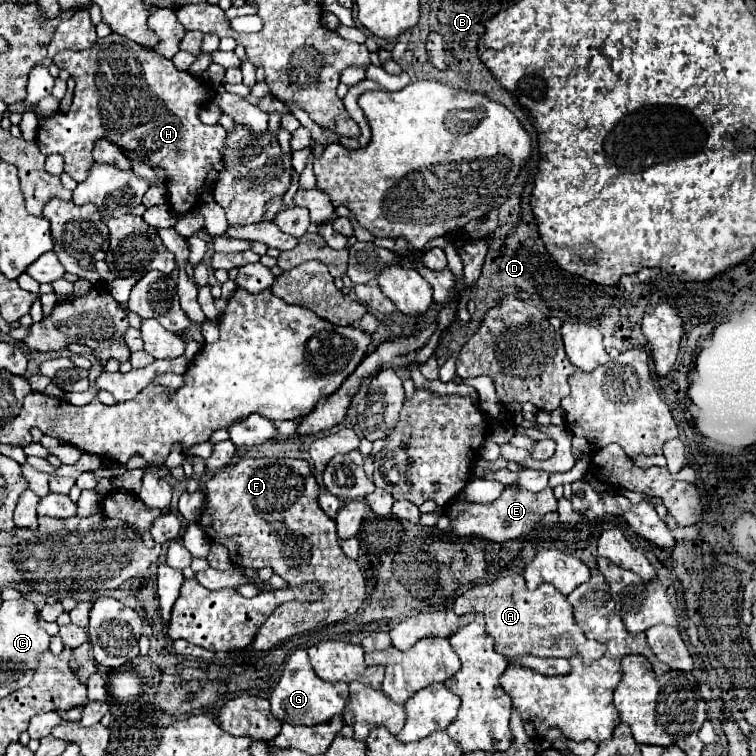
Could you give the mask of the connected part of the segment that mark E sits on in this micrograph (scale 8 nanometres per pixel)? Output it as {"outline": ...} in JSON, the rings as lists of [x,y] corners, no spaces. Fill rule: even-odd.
{"outline":[[[514,484],[514,486],[506,486],[504,492],[500,494],[500,498],[490,504],[474,504],[474,502],[468,502],[464,498],[464,494],[458,494],[442,510],[452,520],[452,534],[454,536],[458,536],[458,538],[480,536],[480,538],[486,538],[492,542],[506,542],[512,538],[520,538],[522,534],[528,534],[544,514],[554,512],[556,498],[552,494],[552,488],[544,488],[542,492],[534,494],[534,492],[528,492],[526,488]]]}

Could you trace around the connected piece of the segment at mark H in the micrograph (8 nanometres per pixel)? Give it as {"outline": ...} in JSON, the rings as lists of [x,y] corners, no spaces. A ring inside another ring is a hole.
{"outline":[[[114,32],[94,42],[92,48],[86,48],[80,52],[74,52],[74,50],[58,52],[54,56],[54,64],[70,72],[70,76],[76,80],[76,90],[74,90],[74,100],[68,112],[56,112],[44,118],[38,116],[38,148],[44,156],[60,154],[64,158],[64,172],[70,174],[76,182],[82,182],[94,162],[92,158],[94,142],[100,138],[108,138],[116,146],[128,150],[134,160],[140,160],[148,166],[162,166],[166,170],[170,206],[178,214],[190,212],[200,206],[198,202],[204,190],[206,172],[210,170],[212,164],[220,162],[226,130],[220,124],[206,126],[200,122],[198,112],[202,104],[206,102],[208,92],[198,78],[186,72],[178,72],[172,60],[152,50],[146,50],[138,46],[136,42]]]}

